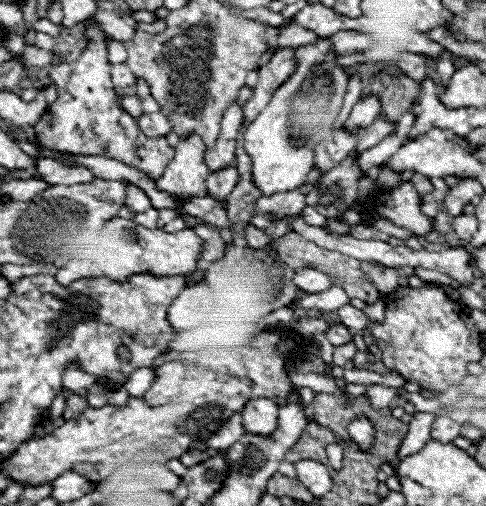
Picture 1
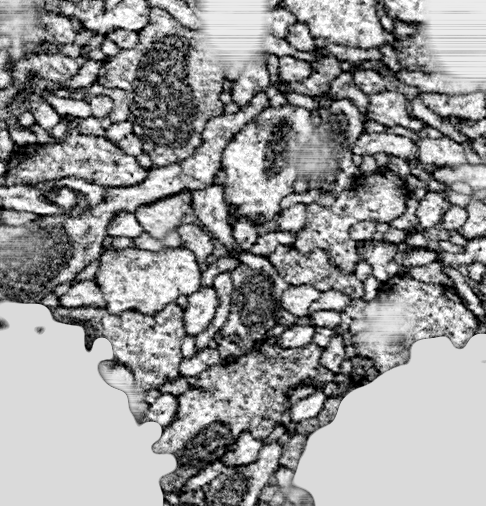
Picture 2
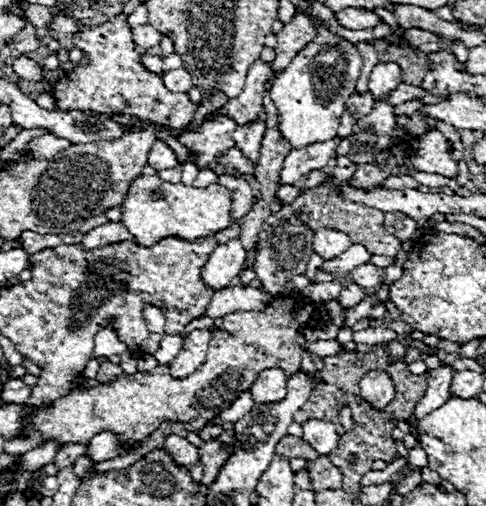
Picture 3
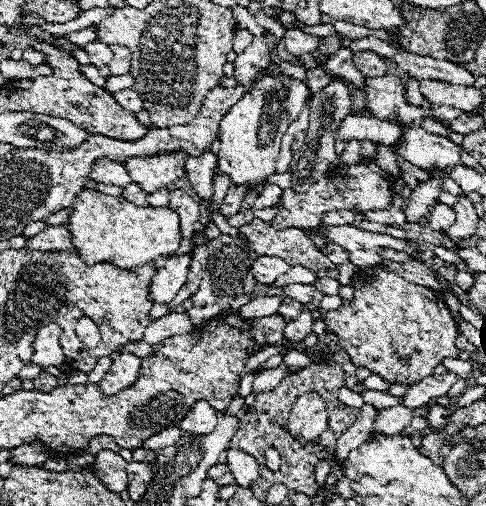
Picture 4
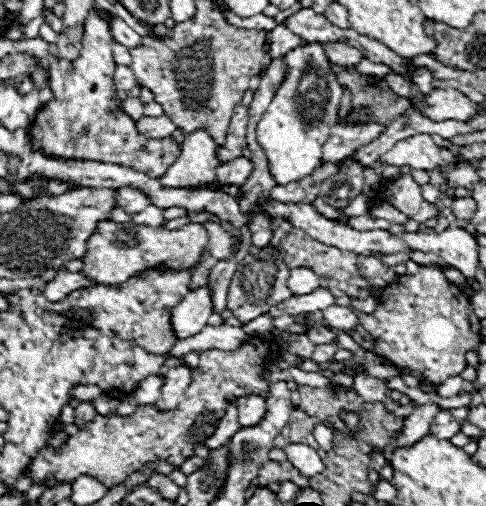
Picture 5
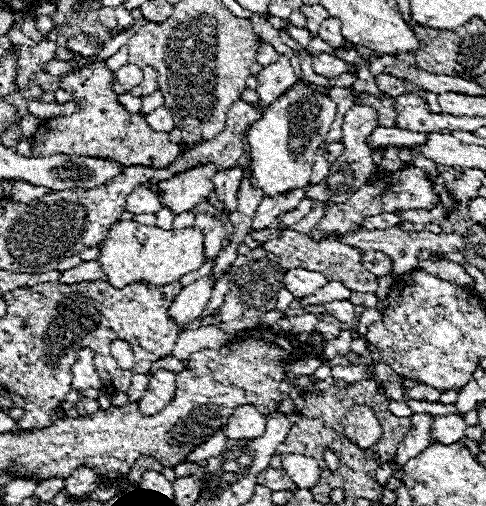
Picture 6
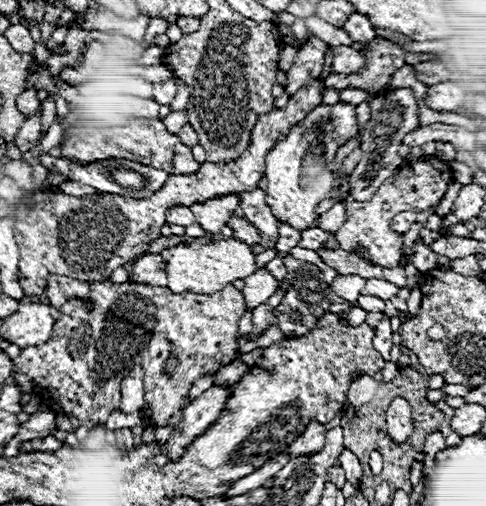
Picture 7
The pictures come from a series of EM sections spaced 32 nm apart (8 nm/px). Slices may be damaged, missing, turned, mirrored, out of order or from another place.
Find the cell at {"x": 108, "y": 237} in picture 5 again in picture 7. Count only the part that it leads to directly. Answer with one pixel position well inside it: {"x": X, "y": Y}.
{"x": 206, "y": 269}

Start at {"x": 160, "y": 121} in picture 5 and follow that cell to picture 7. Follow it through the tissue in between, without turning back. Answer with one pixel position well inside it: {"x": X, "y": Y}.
{"x": 187, "y": 135}

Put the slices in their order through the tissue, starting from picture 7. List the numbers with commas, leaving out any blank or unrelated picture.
7, 2, 4, 6, 3, 1, 5

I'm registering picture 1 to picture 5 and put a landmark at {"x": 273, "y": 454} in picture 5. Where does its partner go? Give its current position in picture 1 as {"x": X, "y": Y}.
{"x": 284, "y": 468}

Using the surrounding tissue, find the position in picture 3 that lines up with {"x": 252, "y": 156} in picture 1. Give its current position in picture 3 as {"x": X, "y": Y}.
{"x": 281, "y": 106}

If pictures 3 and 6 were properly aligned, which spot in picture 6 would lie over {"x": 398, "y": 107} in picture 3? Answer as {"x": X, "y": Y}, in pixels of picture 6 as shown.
{"x": 372, "y": 149}

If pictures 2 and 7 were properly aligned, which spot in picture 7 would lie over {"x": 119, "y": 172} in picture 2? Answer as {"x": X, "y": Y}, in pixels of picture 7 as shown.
{"x": 176, "y": 160}

